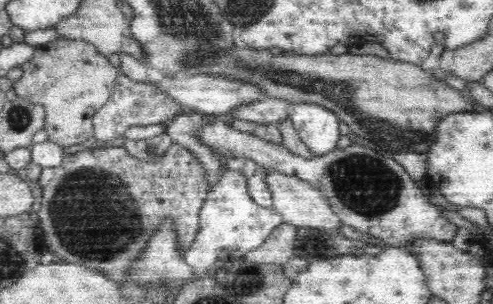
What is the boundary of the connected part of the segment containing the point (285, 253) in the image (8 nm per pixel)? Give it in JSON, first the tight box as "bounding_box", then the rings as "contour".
{"bounding_box":[242,223,298,264],"contour":[[[283,223],[273,233],[269,234],[264,244],[247,252],[242,259],[250,262],[262,262],[262,264],[282,264],[296,256],[294,254],[294,242],[298,227]]]}

